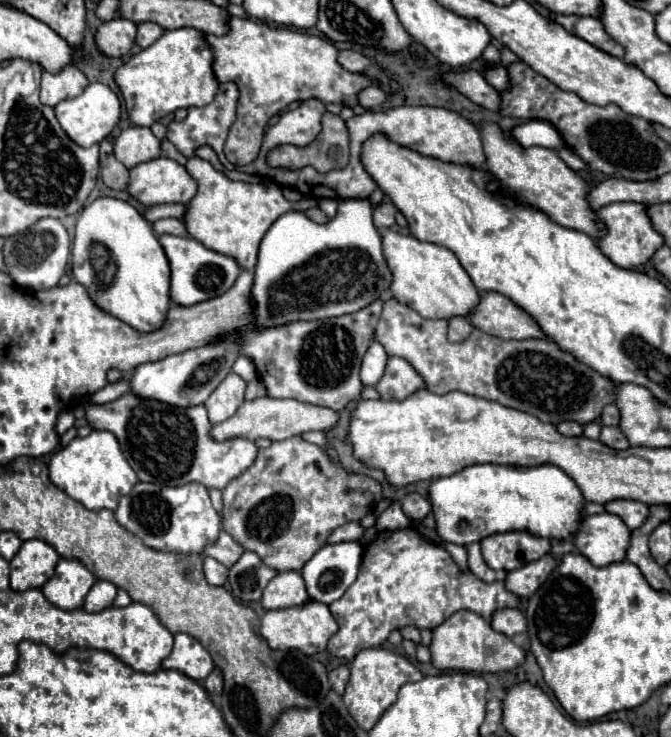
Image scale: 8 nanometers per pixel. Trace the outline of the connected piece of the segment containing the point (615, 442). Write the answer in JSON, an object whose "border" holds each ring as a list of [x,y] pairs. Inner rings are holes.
{"border":[[[602,427],[600,441],[606,443],[606,447],[616,449],[616,451],[624,451],[624,449],[630,447],[628,439],[624,437],[624,433],[622,433],[618,427]]]}

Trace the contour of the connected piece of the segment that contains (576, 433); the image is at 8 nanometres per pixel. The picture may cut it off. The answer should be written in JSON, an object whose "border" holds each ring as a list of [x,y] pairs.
{"border":[[[564,421],[558,425],[558,431],[566,437],[580,437],[582,435],[582,425],[574,423],[574,421]]]}

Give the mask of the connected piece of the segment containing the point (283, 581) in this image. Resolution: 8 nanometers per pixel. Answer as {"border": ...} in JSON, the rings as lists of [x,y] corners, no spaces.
{"border":[[[282,571],[278,573],[262,593],[264,609],[282,609],[296,607],[308,601],[306,585],[300,571]]]}

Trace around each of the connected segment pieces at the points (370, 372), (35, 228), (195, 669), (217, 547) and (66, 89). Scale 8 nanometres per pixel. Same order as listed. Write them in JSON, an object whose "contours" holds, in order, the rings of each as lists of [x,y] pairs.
{"contours":[[[[372,341],[372,345],[368,347],[368,351],[362,359],[362,367],[360,367],[362,383],[364,385],[376,385],[380,381],[380,377],[384,375],[386,361],[388,361],[388,355],[386,355],[384,347],[378,341]]],[[[46,217],[34,223],[32,227],[28,227],[26,231],[6,237],[2,251],[4,251],[6,271],[16,281],[16,285],[28,291],[42,291],[42,289],[56,287],[60,277],[66,273],[68,255],[70,255],[70,239],[64,225],[58,219]]],[[[178,633],[174,635],[174,649],[162,663],[162,667],[182,671],[190,679],[202,681],[214,669],[214,661],[210,653],[194,637]]],[[[222,531],[222,533],[220,533],[218,543],[214,543],[214,545],[206,547],[206,551],[204,551],[204,555],[214,557],[216,561],[220,561],[220,563],[222,563],[222,565],[226,565],[226,567],[232,567],[232,565],[240,559],[240,555],[242,555],[242,553],[244,553],[242,545],[240,545],[240,543],[236,543],[236,541],[232,539],[232,535],[228,535],[226,531]]],[[[66,65],[58,73],[44,71],[42,85],[40,85],[40,101],[44,105],[56,107],[62,99],[80,95],[86,85],[88,85],[88,81],[76,65]]]]}

